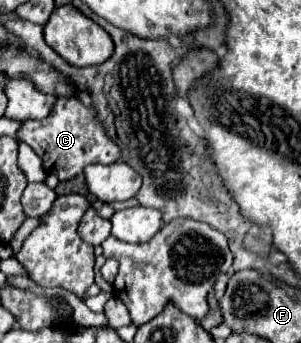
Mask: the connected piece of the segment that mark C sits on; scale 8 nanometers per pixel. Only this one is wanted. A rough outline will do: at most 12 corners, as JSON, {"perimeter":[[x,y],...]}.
{"perimeter":[[78,98],[22,122],[18,138],[60,180],[120,148]]}

